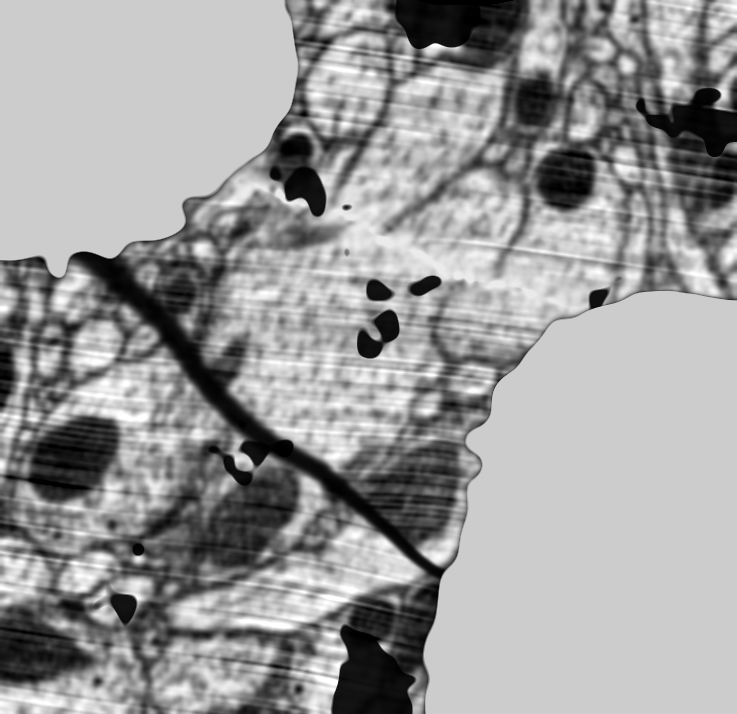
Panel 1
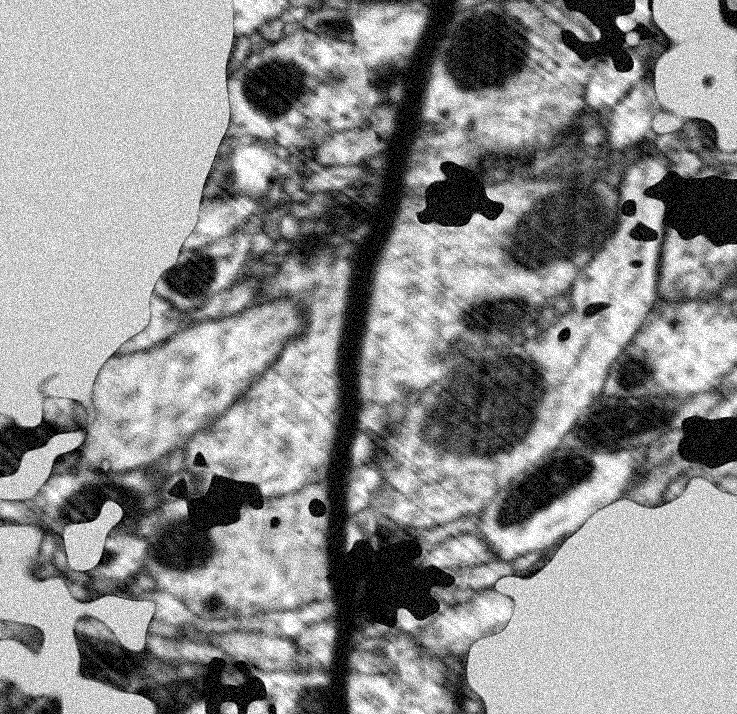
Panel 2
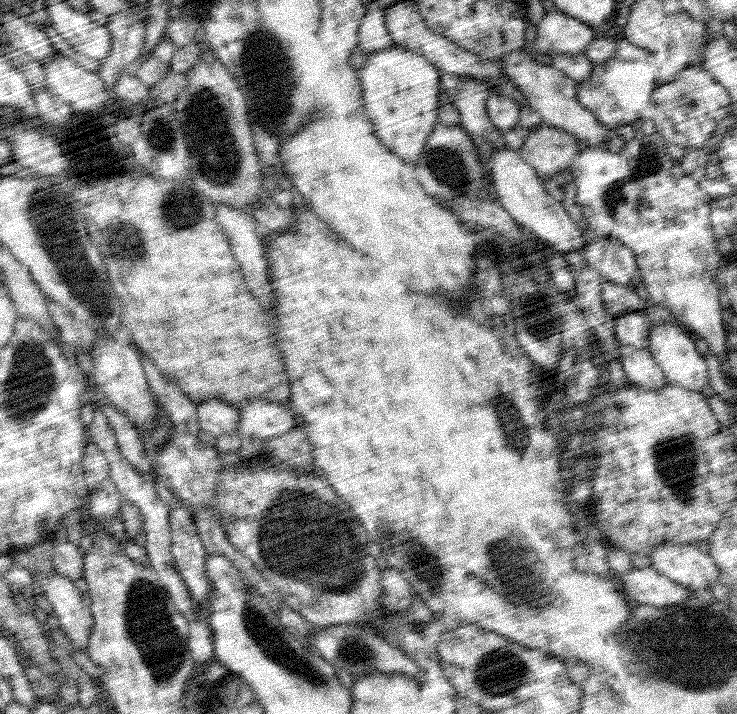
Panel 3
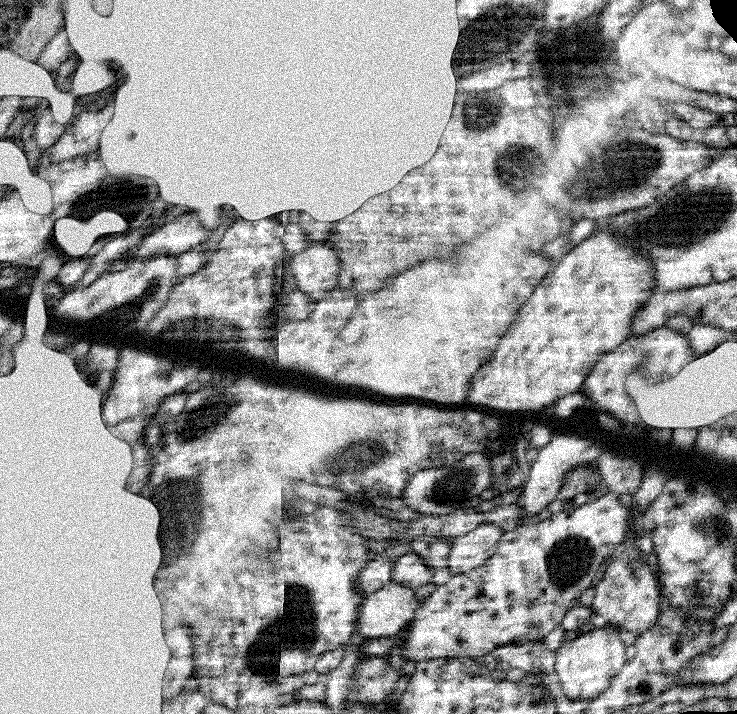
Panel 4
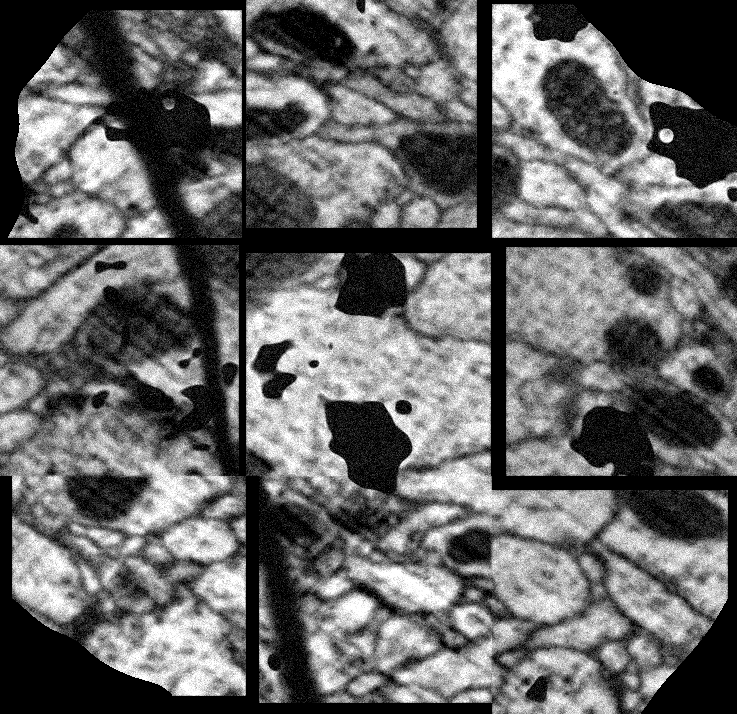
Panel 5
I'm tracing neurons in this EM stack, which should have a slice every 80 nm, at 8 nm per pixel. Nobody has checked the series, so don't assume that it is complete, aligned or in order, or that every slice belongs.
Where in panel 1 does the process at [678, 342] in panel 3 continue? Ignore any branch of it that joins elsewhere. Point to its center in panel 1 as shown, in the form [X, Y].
[96, 345]

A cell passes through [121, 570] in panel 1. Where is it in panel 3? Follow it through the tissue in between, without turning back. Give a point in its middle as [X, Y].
[686, 565]

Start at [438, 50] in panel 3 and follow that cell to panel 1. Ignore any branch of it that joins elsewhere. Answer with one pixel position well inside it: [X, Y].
[361, 8]

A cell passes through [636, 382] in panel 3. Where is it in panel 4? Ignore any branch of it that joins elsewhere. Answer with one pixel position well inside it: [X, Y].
[379, 571]

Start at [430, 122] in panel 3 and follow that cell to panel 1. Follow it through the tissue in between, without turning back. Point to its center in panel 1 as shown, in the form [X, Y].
[345, 92]

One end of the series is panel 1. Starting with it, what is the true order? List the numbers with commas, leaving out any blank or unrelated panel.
1, 2, 5, 4, 3

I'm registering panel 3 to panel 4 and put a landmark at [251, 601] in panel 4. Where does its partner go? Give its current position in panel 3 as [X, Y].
[626, 482]

